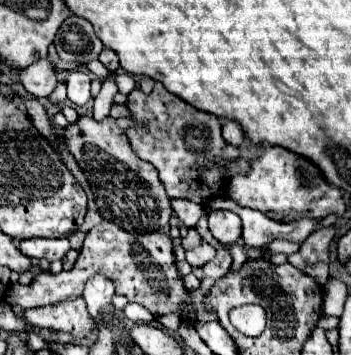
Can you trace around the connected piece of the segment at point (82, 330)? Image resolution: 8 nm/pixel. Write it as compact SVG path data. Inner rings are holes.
M77 298L73 302L61 302L57 306L41 306L41 308L33 308L33 310L25 310L23 318L31 326L63 330L77 338L89 336L91 330L95 328L95 322L89 316L83 298Z

